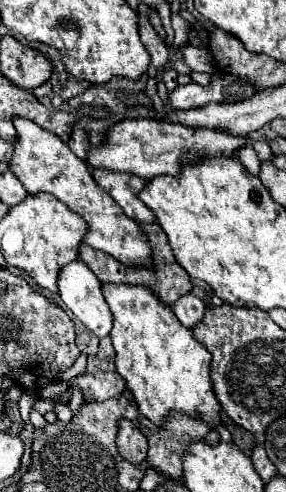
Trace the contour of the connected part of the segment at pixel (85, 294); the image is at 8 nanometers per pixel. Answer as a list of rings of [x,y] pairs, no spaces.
[[[79,259],[65,265],[59,273],[59,295],[65,307],[99,339],[111,331],[111,309],[101,293],[101,281]]]

